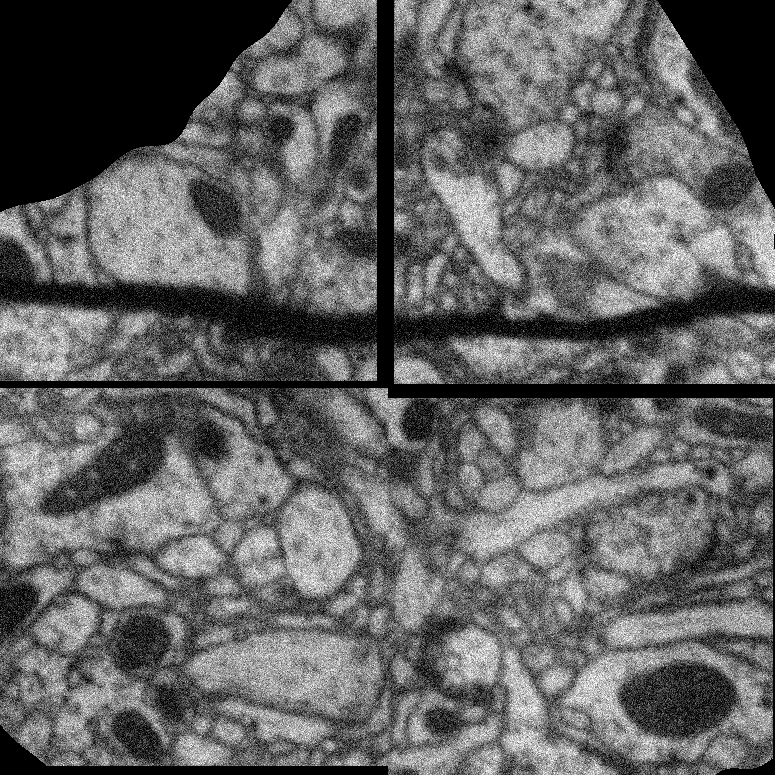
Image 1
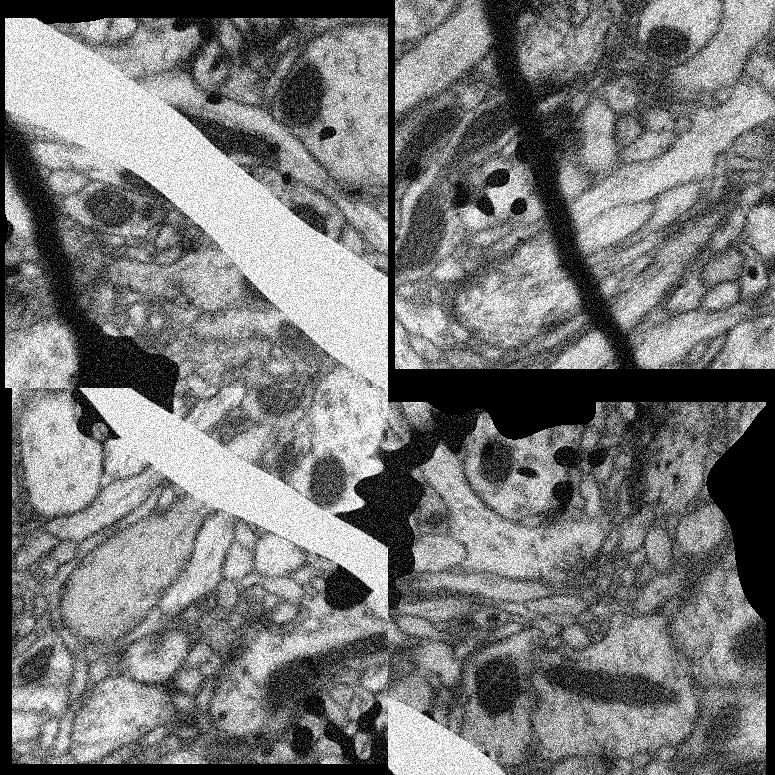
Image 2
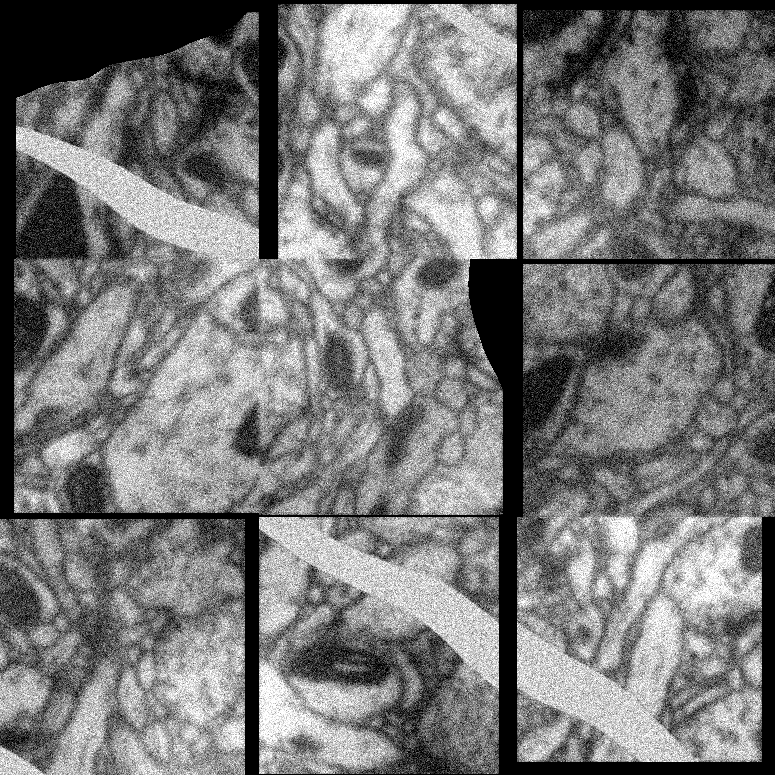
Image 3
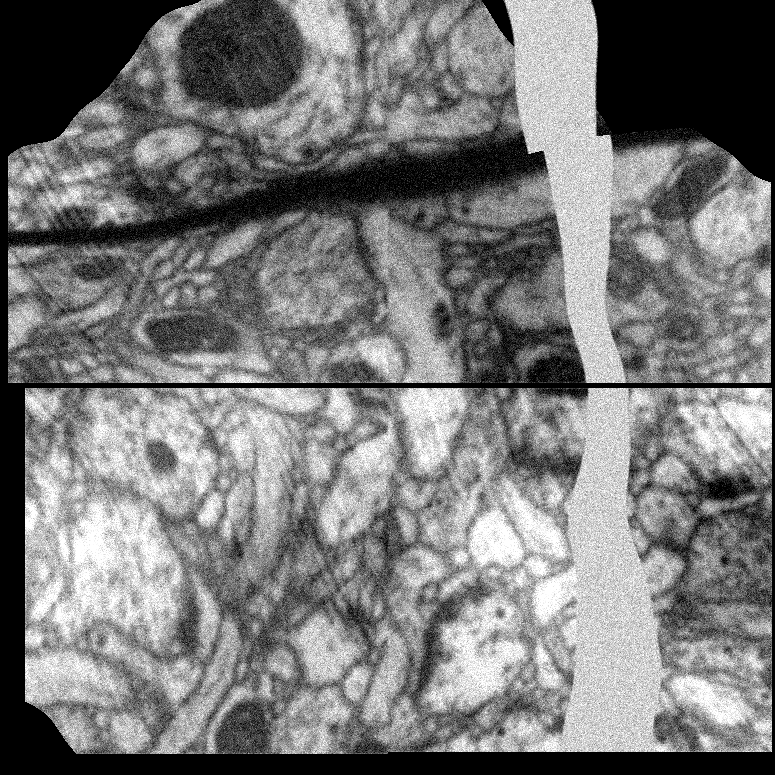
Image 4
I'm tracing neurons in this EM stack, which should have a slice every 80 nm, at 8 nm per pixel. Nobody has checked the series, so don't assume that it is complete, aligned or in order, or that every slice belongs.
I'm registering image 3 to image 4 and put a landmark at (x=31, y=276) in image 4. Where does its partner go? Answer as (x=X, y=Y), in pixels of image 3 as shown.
(x=406, y=481)

